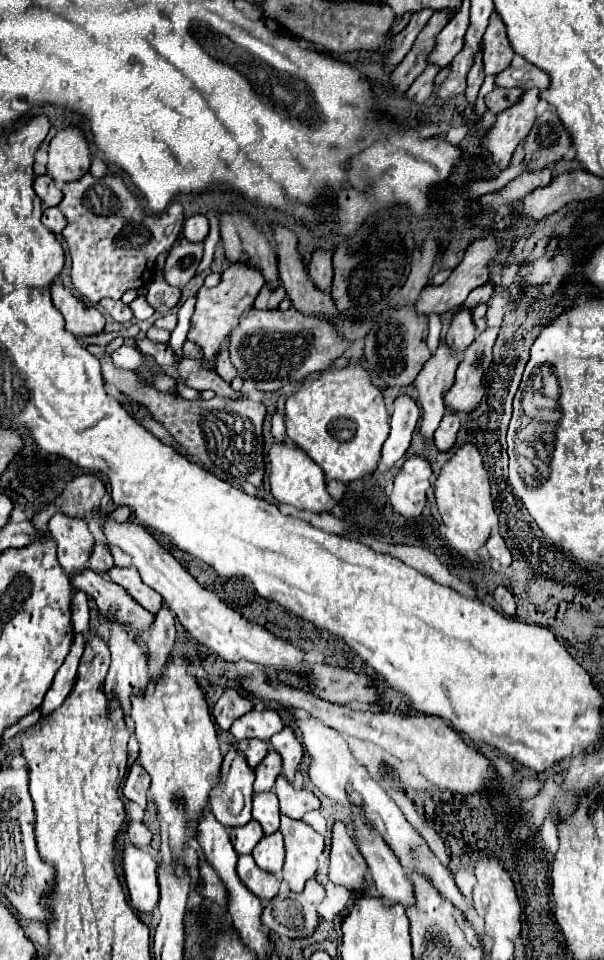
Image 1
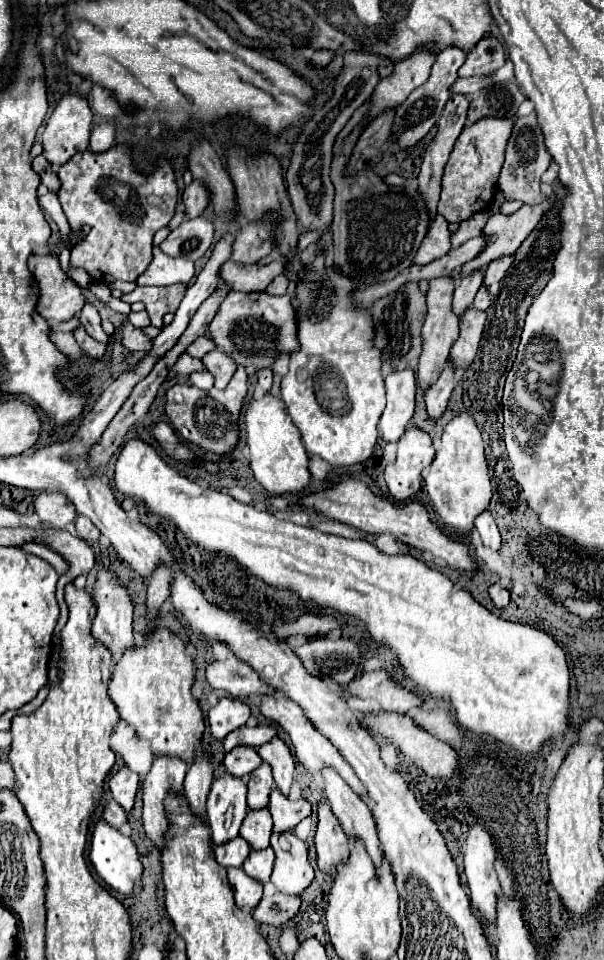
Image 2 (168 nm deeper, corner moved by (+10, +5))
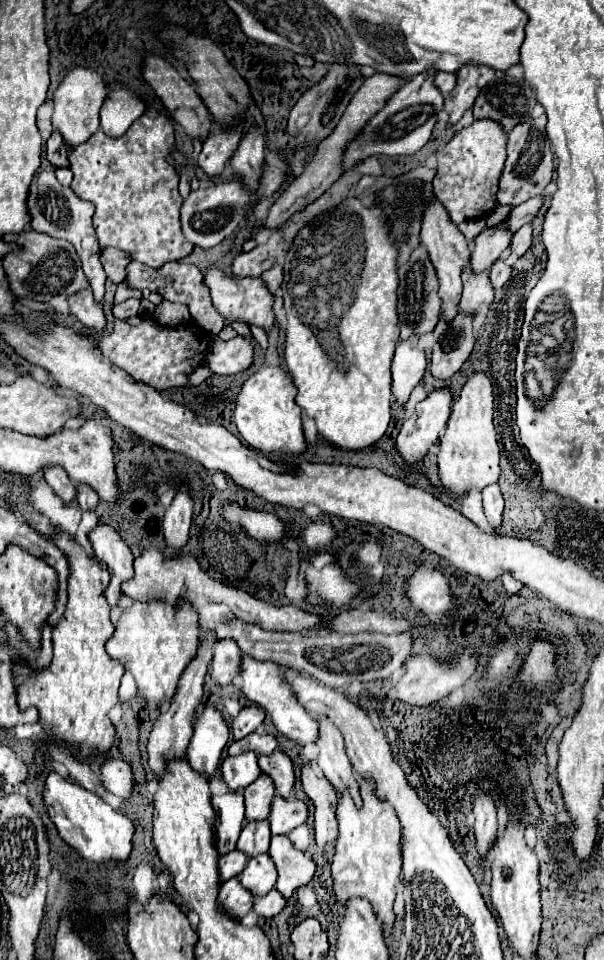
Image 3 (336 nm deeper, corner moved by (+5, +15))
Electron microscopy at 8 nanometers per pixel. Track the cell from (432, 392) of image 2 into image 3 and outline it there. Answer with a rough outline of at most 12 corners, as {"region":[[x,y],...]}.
{"region":[[475,314],[439,320],[431,374],[449,380],[469,358]]}

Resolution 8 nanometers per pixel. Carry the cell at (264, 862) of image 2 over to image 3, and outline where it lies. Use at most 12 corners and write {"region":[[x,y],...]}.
{"region":[[267,854],[255,856],[239,874],[253,898],[265,896],[277,882]]}

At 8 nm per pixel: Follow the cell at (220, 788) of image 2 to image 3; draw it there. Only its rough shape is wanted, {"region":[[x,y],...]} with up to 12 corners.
{"region":[[241,792],[213,796],[215,848],[235,850],[243,828]]}

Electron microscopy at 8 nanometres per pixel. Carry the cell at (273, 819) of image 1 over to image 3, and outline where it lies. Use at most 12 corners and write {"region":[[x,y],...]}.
{"region":[[249,822],[237,850],[249,858],[269,850],[269,822]]}

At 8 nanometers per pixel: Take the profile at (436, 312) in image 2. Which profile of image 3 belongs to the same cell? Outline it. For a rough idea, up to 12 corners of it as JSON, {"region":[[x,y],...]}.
{"region":[[433,196],[421,240],[439,276],[443,316],[453,320],[469,244]]}

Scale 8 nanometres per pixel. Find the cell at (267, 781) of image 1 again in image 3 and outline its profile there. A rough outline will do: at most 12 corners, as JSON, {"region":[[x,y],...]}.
{"region":[[259,776],[243,790],[245,822],[267,820],[273,782]]}

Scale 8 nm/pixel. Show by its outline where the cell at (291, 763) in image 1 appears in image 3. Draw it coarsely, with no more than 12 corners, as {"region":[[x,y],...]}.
{"region":[[281,750],[259,756],[275,794],[289,798],[295,782],[291,758]]}

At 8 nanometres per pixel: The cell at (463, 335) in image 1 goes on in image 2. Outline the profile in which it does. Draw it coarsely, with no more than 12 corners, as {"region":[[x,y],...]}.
{"region":[[472,272],[454,290],[452,312],[464,314],[480,286],[482,272]]}

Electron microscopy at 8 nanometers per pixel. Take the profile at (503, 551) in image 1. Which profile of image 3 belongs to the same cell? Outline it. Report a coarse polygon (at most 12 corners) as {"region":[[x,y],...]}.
{"region":[[497,482],[483,488],[489,526],[497,528],[503,514],[503,494]]}

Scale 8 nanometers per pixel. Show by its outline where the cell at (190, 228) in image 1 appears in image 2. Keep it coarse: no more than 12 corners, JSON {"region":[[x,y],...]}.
{"region":[[194,180],[182,194],[186,218],[202,216],[206,186]]}

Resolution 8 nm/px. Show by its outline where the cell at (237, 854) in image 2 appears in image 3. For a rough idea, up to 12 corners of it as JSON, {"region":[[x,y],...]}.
{"region":[[239,850],[221,856],[217,862],[221,884],[239,876],[247,856]]}

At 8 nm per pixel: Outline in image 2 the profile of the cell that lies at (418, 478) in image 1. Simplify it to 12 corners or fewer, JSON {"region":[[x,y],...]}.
{"region":[[408,426],[396,464],[384,470],[388,492],[406,502],[430,466],[430,436]]}

